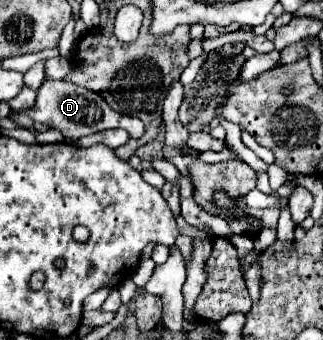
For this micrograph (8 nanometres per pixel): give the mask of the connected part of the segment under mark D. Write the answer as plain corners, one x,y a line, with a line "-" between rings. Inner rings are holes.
44,78
42,86
38,88
36,104
22,114
30,116
34,122
58,128
64,134
64,138
70,138
70,140
78,140
82,136
108,130
108,128
124,128
132,138
140,138
144,134
144,122
140,118
112,110
98,92
92,92
78,84
70,84
68,80

